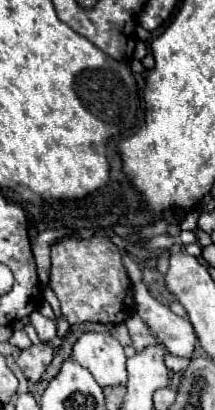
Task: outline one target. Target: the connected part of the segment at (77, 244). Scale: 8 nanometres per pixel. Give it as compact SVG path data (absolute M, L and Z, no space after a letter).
M107 237L63 239L51 247L49 287L61 303L61 315L71 323L123 323L135 309L133 287L121 263L121 253Z

